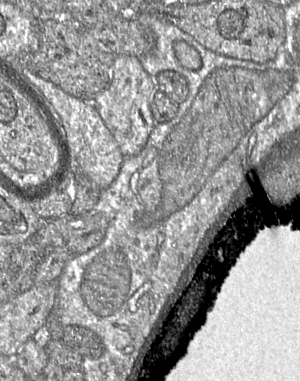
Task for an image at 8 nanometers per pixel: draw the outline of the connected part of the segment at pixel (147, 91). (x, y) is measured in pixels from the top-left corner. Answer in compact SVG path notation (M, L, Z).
M117 55L109 85L93 99L94 107L118 143L124 157L134 156L142 151L156 124L151 111L152 96L156 89L155 79L143 69L139 58Z

